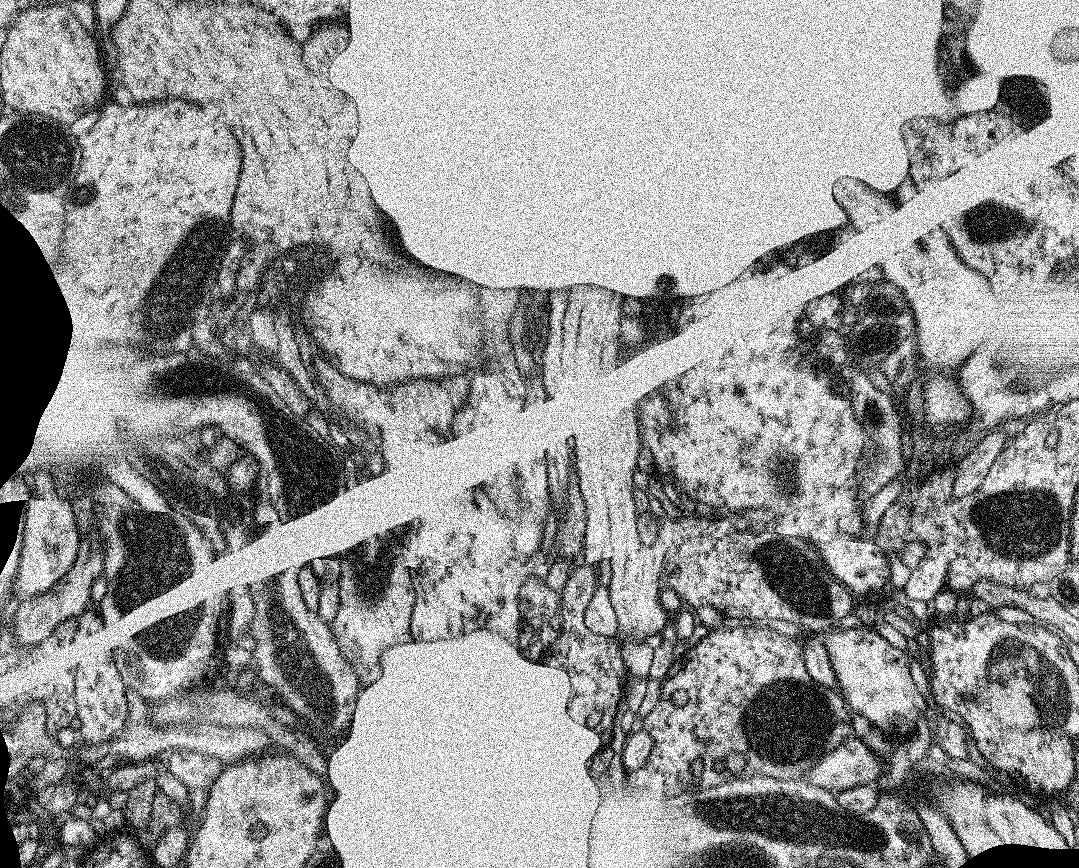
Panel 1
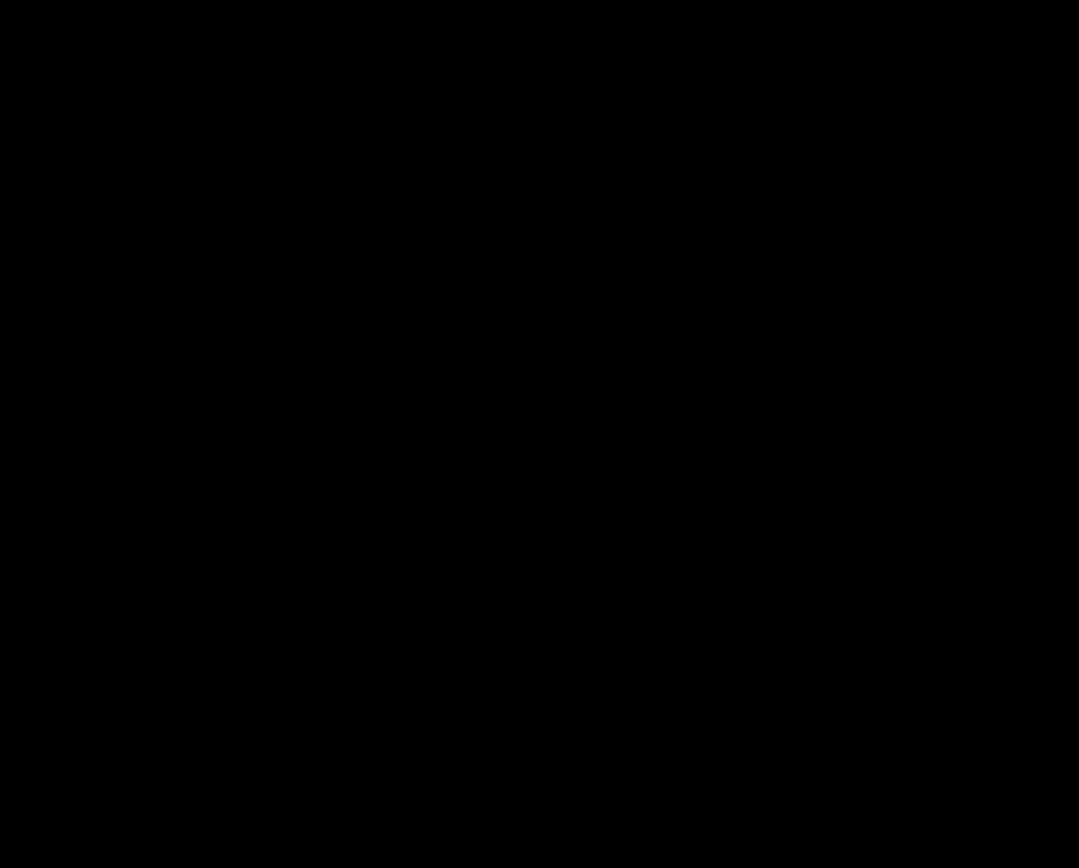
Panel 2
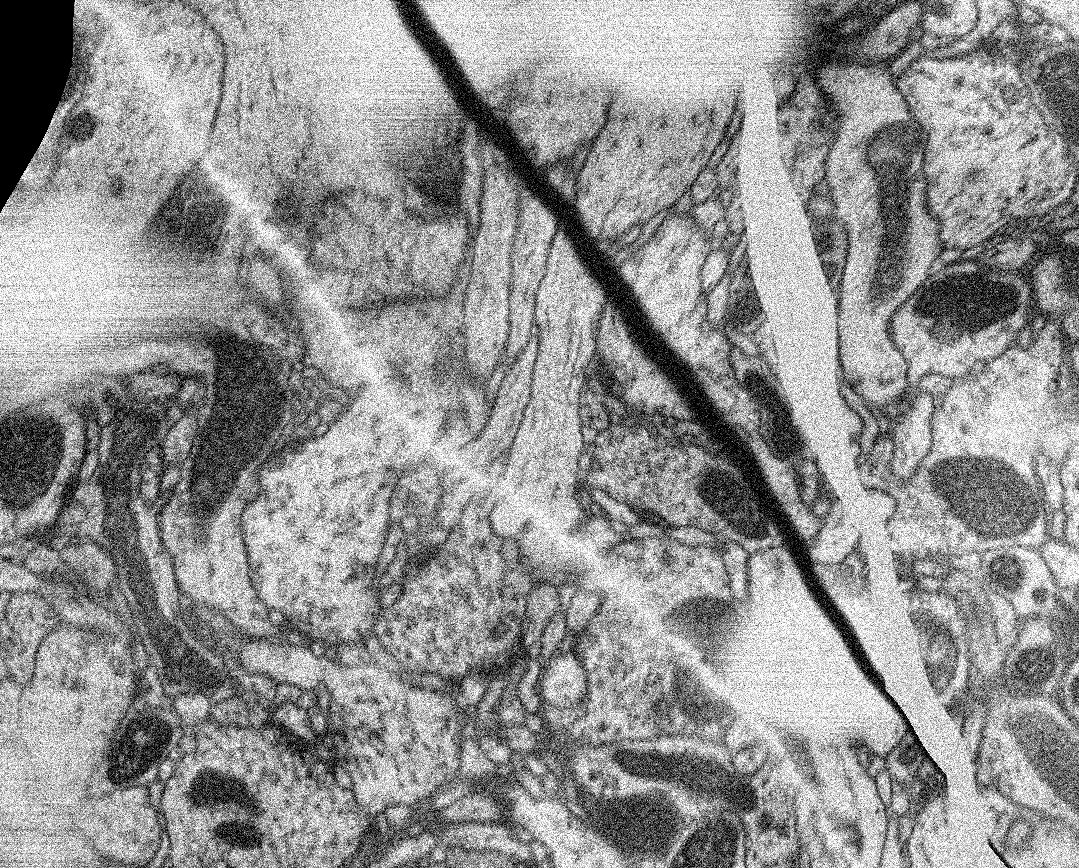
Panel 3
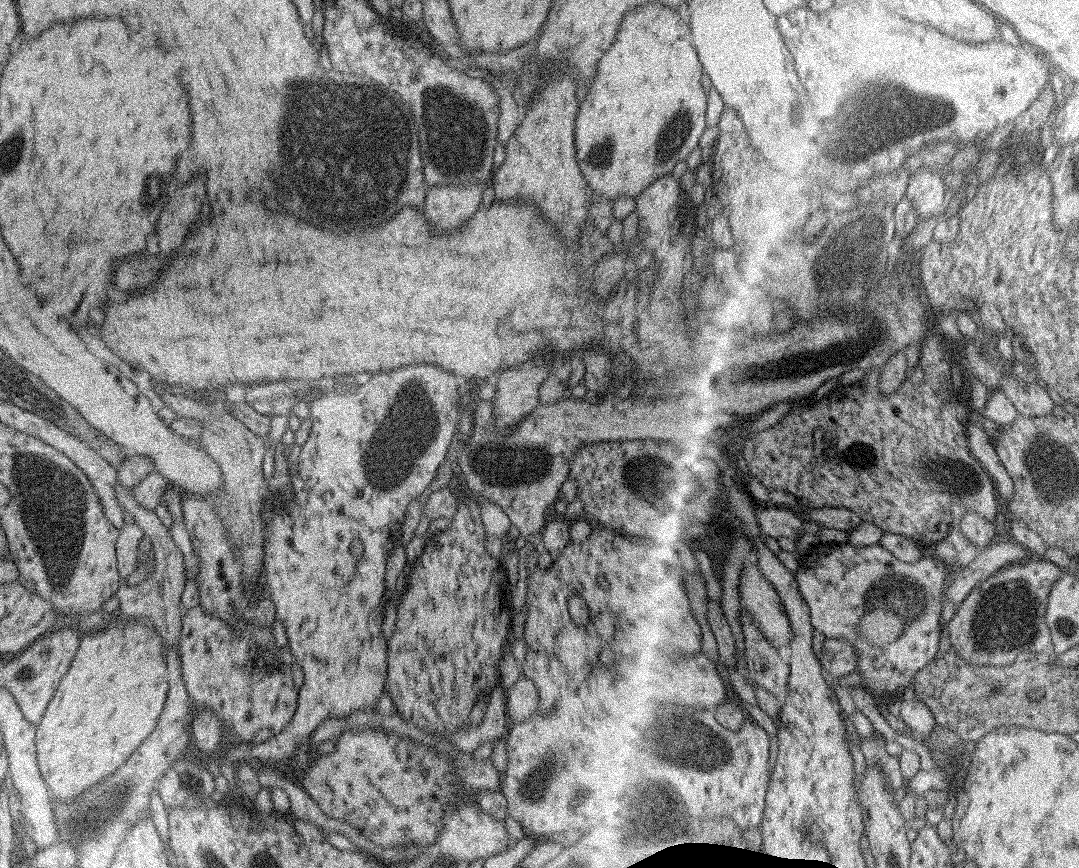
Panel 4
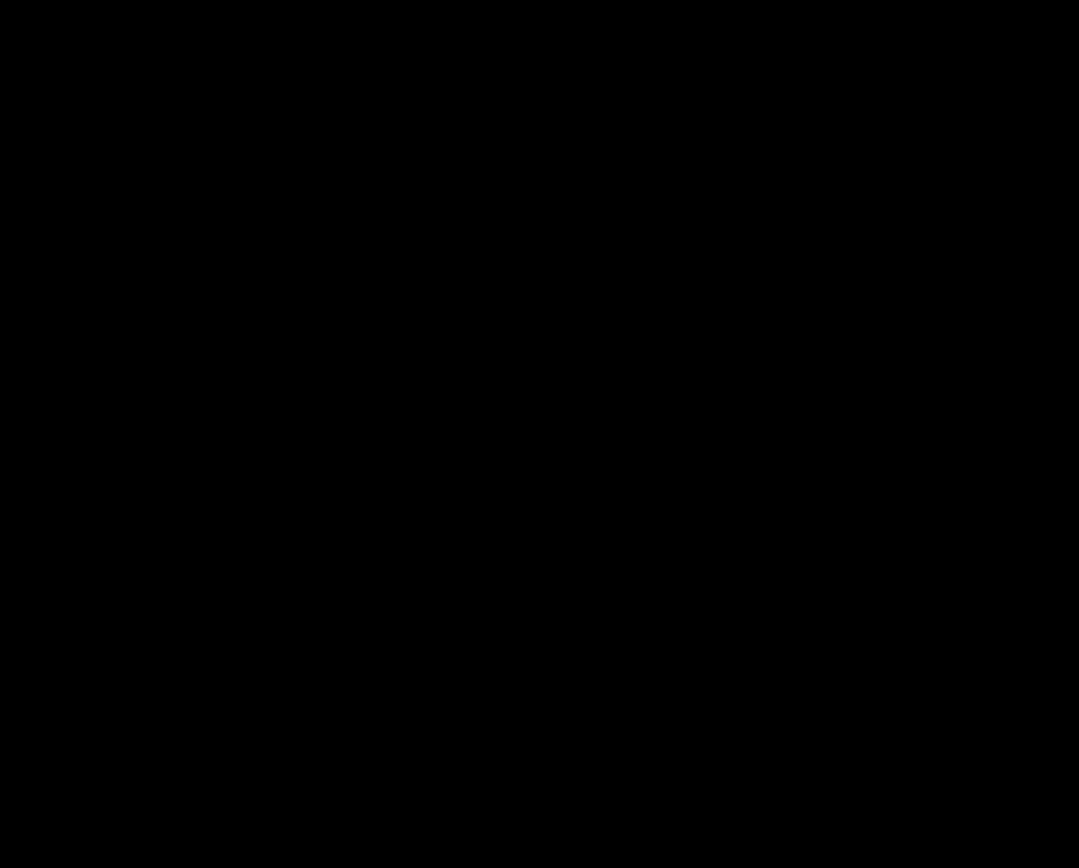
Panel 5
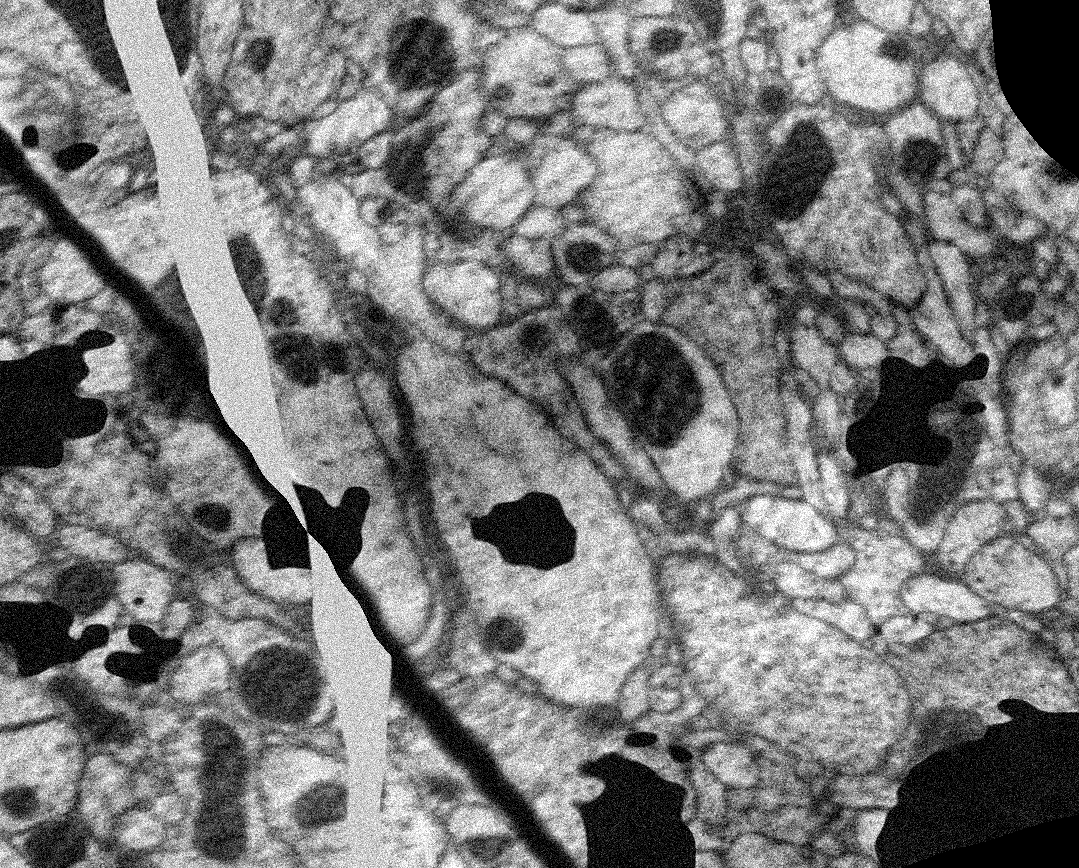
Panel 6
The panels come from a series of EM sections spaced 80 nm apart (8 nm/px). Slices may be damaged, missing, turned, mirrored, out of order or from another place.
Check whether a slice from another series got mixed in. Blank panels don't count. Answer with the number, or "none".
6

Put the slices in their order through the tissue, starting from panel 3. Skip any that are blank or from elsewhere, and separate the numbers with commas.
3, 1, 4

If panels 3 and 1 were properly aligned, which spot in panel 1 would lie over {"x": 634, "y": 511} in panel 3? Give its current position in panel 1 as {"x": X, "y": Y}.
{"x": 710, "y": 606}

